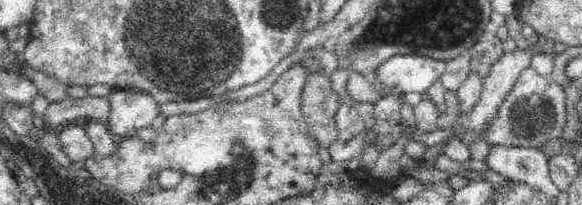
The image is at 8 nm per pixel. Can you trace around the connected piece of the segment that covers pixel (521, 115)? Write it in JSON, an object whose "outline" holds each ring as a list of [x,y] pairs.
{"outline":[[[529,67],[518,75],[505,101],[498,105],[496,118],[493,118],[488,128],[482,131],[482,139],[493,146],[540,148],[549,139],[562,137],[566,121],[564,88],[549,75],[540,75]]]}

